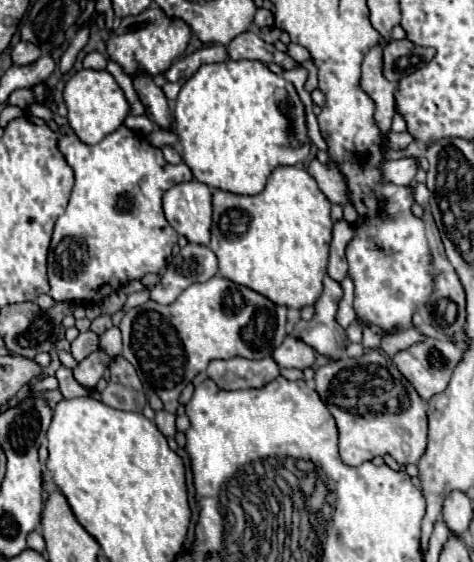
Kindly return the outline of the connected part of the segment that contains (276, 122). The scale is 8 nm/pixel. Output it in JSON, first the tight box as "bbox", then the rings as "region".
{"bbox":[176,61,310,195],"region":[[[222,61],[202,65],[180,89],[176,105],[176,135],[182,147],[184,163],[194,177],[212,189],[224,189],[238,195],[258,195],[268,175],[280,165],[304,163],[310,153],[306,117],[302,101],[292,83],[272,73],[260,61]]]}

